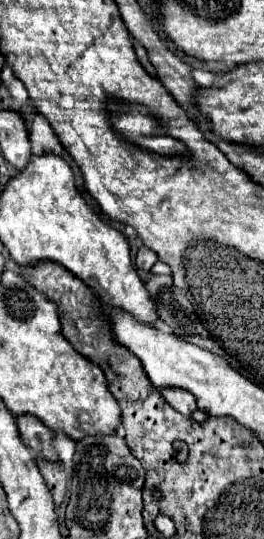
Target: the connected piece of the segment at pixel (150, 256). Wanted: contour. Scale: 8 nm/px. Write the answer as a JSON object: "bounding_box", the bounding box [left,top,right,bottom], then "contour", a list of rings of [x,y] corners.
{"bounding_box":[136,246,158,272],"contour":[[[142,246],[142,248],[138,250],[138,254],[136,254],[136,266],[138,266],[140,270],[144,270],[144,272],[148,272],[148,270],[154,266],[156,260],[158,260],[158,256],[156,256],[152,250],[148,250],[146,246]]]}

